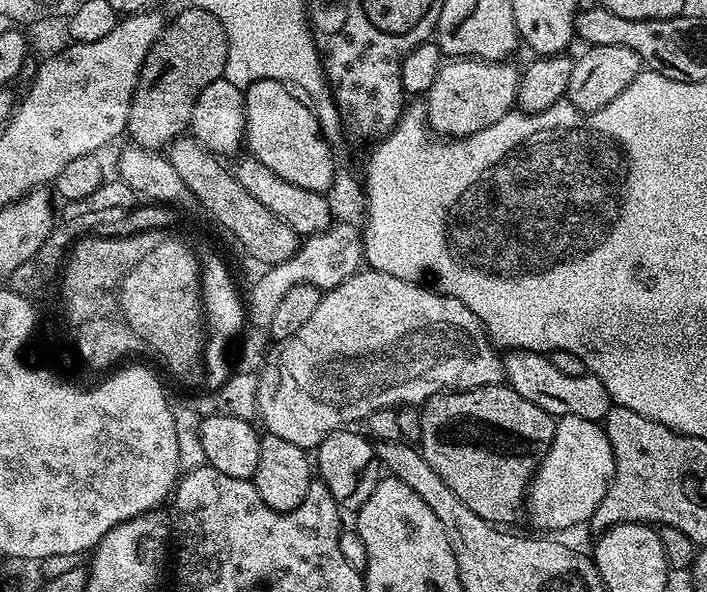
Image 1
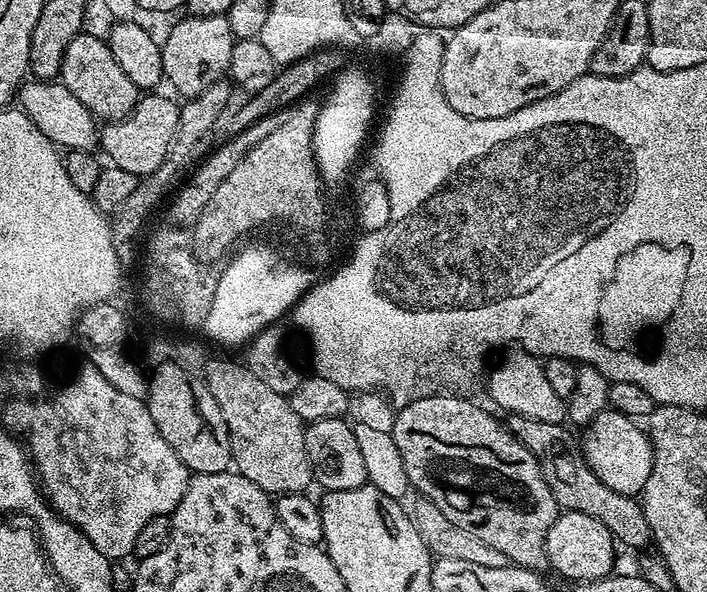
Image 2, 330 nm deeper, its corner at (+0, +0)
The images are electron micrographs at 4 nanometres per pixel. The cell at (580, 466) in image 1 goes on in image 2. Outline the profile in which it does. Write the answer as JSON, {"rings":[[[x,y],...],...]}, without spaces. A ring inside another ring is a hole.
{"rings":[[[605,410],[596,415],[583,432],[582,455],[590,470],[594,470],[594,474],[603,484],[610,486],[610,490],[639,497],[652,469],[652,441],[648,439],[647,431],[626,414]]]}

